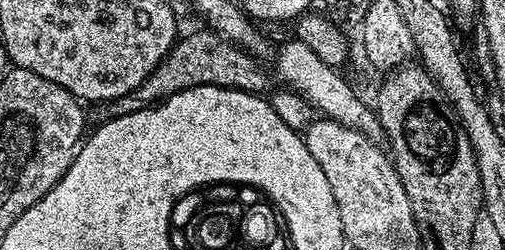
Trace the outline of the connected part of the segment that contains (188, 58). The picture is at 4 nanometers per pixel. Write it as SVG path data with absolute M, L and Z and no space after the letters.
M199 28L193 34L177 37L172 51L164 57L158 68L154 68L151 76L134 91L127 94L125 98L118 98L109 107L104 104L95 107L97 119L104 120L109 117L117 118L123 114L133 114L136 110L143 110L149 104L157 100L163 100L169 94L177 94L190 88L199 86L225 86L231 90L250 90L253 92L263 91L263 86L267 84L268 78L264 75L264 70L255 62L253 55L235 46L232 42L227 42L223 36L216 34L210 29Z

